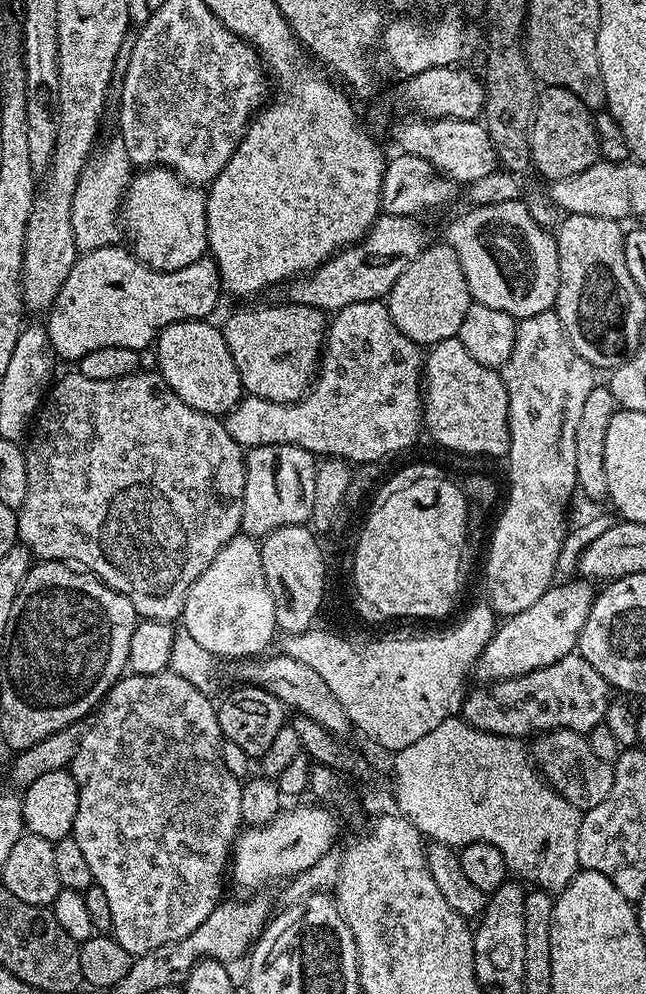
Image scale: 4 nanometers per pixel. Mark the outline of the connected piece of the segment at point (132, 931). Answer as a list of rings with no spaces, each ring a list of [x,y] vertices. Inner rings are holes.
[[[171,670],[145,676],[131,674],[121,676],[95,709],[91,717],[92,725],[80,732],[80,745],[70,765],[72,777],[78,786],[78,814],[74,814],[71,837],[77,840],[78,847],[82,850],[87,865],[90,866],[94,884],[106,892],[112,919],[110,929],[112,939],[134,958],[146,954],[146,950],[154,950],[154,946],[166,946],[178,942],[186,938],[186,934],[198,930],[202,922],[206,922],[210,910],[214,910],[222,899],[220,891],[224,888],[224,876],[226,880],[236,837],[242,831],[241,781],[234,774],[230,774],[223,764],[220,723],[216,717],[217,705],[211,704],[204,696],[207,695],[201,689],[196,688],[186,678],[178,678],[178,674],[174,674]]]

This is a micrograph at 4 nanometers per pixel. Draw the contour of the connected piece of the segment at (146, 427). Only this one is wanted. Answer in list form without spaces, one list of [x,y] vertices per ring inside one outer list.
[[[137,370],[117,380],[91,380],[79,374],[64,377],[61,375],[53,383],[44,403],[40,405],[26,440],[26,502],[22,502],[16,518],[20,531],[18,540],[37,561],[71,562],[91,572],[103,584],[130,598],[130,606],[134,606],[137,617],[176,622],[183,617],[186,594],[190,586],[194,586],[198,574],[202,574],[202,570],[206,570],[206,566],[214,562],[218,550],[222,550],[222,546],[226,546],[226,542],[233,540],[240,532],[246,486],[246,452],[238,442],[234,442],[234,438],[230,438],[223,419],[186,406],[186,402],[182,402],[178,394],[166,387],[159,371],[144,371]]]

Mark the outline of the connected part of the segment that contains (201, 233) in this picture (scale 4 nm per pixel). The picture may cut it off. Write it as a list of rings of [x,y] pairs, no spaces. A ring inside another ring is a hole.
[[[148,166],[137,171],[128,183],[122,203],[122,232],[128,235],[132,255],[159,272],[182,270],[182,266],[190,266],[190,262],[205,255],[208,252],[205,199],[199,187],[184,183],[168,168]]]

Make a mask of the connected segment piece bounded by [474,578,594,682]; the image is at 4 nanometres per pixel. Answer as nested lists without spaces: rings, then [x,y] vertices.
[[[583,578],[575,579],[565,584],[553,583],[534,606],[522,610],[522,614],[507,617],[496,628],[474,667],[475,675],[480,675],[481,681],[495,682],[530,674],[577,651],[582,626],[586,626],[586,618],[592,609],[594,588]]]

